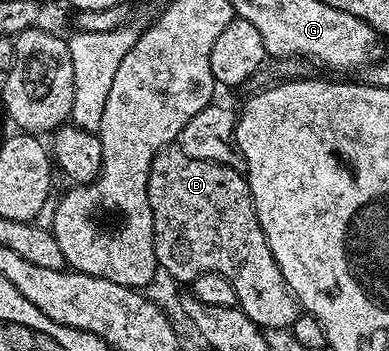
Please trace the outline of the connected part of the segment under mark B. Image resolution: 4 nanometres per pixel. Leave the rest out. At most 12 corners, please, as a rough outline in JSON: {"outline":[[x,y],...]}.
{"outline":[[161,149],[148,175],[163,274],[217,269],[263,331],[298,300],[239,170]]}

